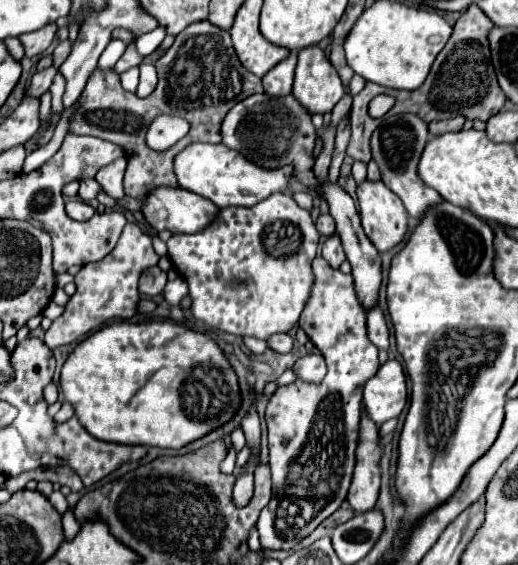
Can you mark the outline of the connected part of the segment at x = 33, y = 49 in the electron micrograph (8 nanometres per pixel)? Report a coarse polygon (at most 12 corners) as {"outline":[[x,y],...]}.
{"outline":[[48,23],[20,35],[26,57],[40,55],[53,42],[58,26]]}

